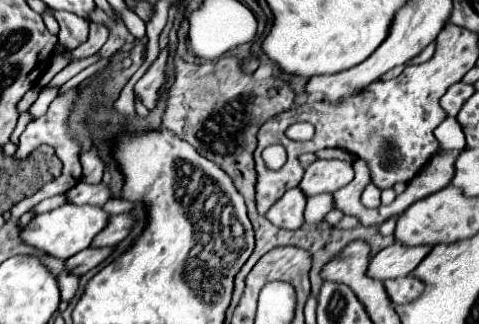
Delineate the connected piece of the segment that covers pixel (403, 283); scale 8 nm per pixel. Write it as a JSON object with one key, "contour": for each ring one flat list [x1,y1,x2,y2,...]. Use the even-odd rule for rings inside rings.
{"contour":[[406,276,406,278,398,278,398,280,386,280,384,288,386,288,390,302,394,306,398,306,398,304,408,304,408,302,416,300,422,294,424,284,412,276]]}

